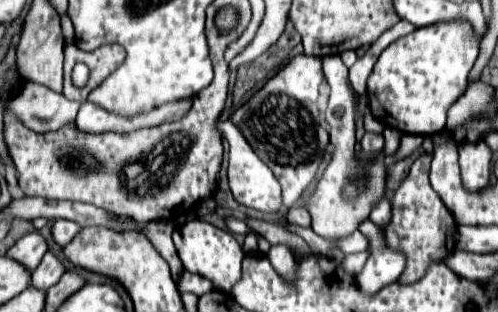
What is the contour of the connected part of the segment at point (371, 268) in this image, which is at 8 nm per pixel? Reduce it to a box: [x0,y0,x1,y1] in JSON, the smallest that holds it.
[357,220,404,296]

